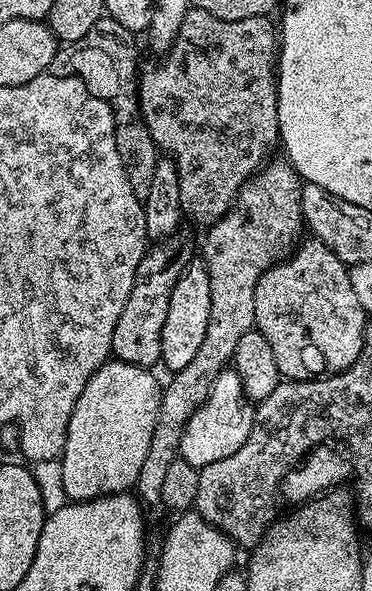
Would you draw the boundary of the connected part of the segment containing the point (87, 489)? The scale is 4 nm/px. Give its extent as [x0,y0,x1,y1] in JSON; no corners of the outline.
[59,358,161,503]

